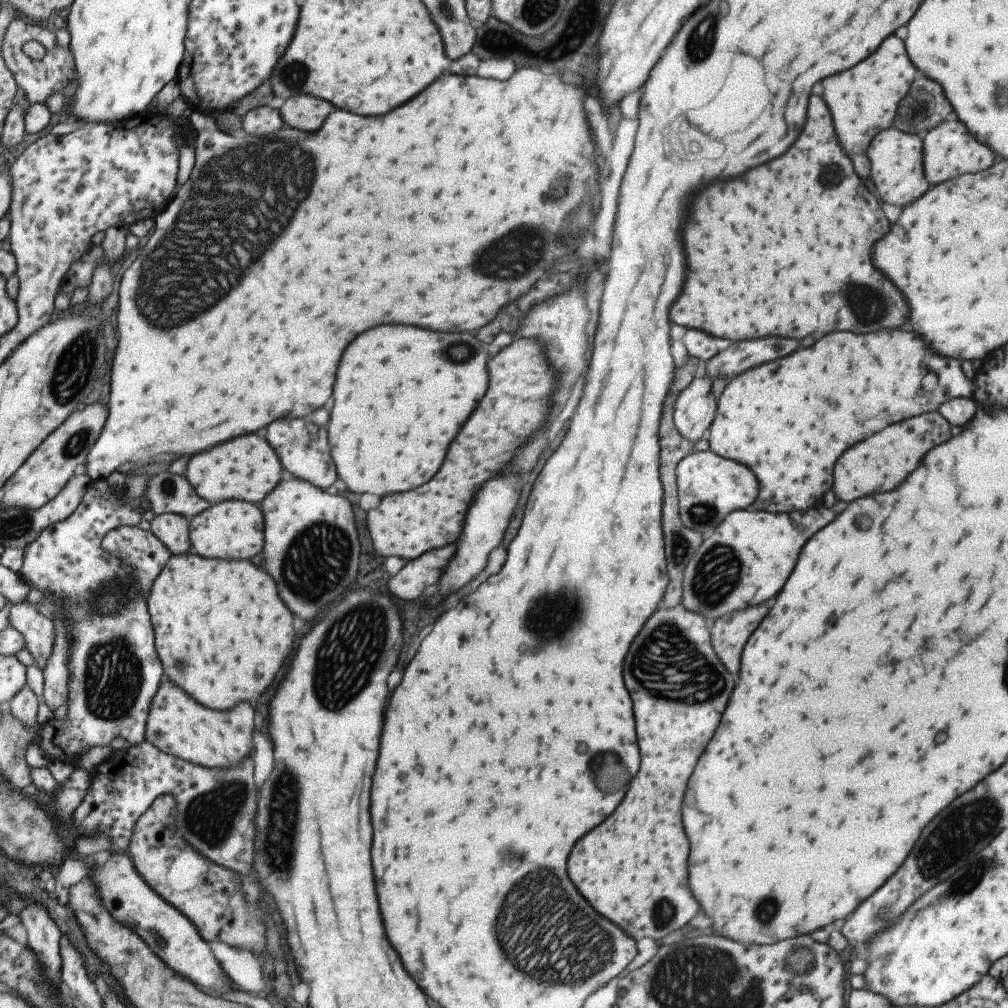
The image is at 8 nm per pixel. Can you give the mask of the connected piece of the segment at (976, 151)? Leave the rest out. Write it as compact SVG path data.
M959 120L940 122L922 137L922 167L925 180L931 184L941 184L943 178L951 180L961 174L973 174L989 168L993 164L993 152L979 144Z

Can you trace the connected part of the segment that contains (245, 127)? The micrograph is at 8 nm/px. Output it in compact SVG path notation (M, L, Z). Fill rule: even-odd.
M275 105L249 109L241 120L241 133L249 136L265 136L279 130L284 122Z

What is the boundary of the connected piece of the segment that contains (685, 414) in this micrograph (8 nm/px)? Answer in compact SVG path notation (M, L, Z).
M704 375L700 378L693 378L691 382L681 390L681 394L677 396L675 404L673 404L673 424L677 432L681 434L685 440L695 443L704 432L708 430L716 412L716 402L711 392L712 379Z

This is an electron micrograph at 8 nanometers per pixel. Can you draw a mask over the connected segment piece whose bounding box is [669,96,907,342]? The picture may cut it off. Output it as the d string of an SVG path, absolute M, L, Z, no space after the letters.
M819 96L809 98L805 126L783 156L749 170L741 178L715 182L701 194L687 222L685 256L689 270L681 296L669 310L671 322L733 342L765 336L801 340L817 330L823 336L833 328L865 334L905 324L907 308L901 294L899 304L891 302L891 294L897 294L893 284L869 260L871 244L889 230L887 218L837 146L829 110Z

